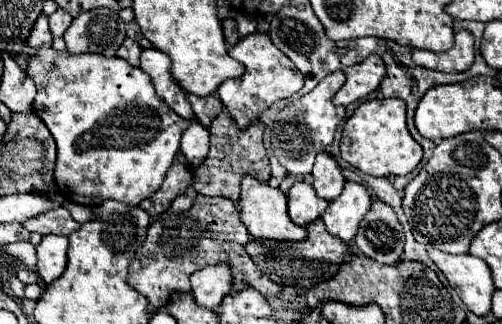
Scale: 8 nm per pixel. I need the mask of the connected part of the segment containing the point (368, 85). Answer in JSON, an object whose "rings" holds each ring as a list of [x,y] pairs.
{"rings":[[[373,53],[363,63],[345,67],[343,73],[345,85],[335,93],[333,103],[347,107],[379,87],[381,79],[385,77],[385,63],[377,53]]]}

